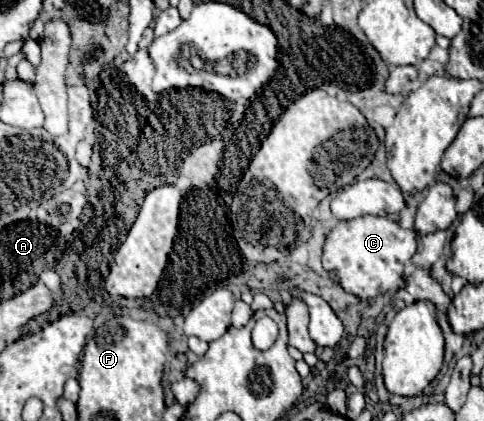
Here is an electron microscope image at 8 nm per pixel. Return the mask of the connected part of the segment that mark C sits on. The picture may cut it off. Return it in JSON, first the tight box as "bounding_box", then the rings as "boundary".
{"bounding_box":[323,217,417,299],"boundary":[[[357,217],[351,221],[339,221],[329,229],[323,243],[323,269],[331,279],[347,293],[359,299],[371,299],[395,287],[403,287],[403,263],[417,251],[417,233],[405,231],[397,221],[389,217]]]}

